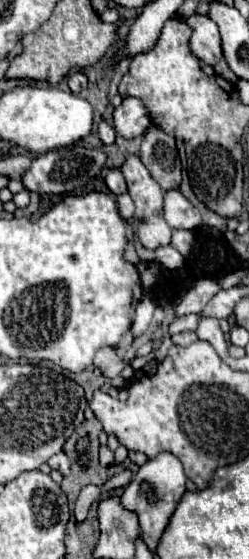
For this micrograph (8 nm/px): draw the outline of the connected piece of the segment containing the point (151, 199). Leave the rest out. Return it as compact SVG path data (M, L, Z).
M126 155L122 167L120 167L126 183L128 183L128 193L136 205L136 213L134 213L134 227L138 231L138 239L146 249L156 249L162 245L170 243L170 233L172 229L168 227L168 223L162 219L162 195L164 191L160 189L160 185L152 179L152 175L148 173L148 169L142 165L138 155Z

